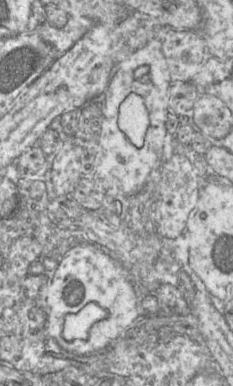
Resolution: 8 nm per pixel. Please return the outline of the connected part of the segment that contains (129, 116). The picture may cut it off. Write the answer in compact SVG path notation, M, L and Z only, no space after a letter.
M132 93L125 98L119 109L117 124L132 144L138 148L143 145L148 128L148 112L140 95Z

